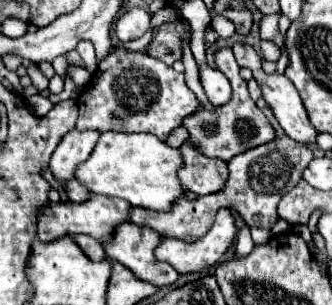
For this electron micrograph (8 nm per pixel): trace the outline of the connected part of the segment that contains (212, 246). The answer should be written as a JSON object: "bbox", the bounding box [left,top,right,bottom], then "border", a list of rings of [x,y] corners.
{"bbox":[155,208,235,274],"border":[[[221,208],[215,216],[213,226],[203,238],[195,242],[183,242],[179,238],[161,236],[155,256],[171,264],[175,270],[179,270],[179,274],[189,274],[221,262],[233,238],[235,238],[233,216],[227,208]]]}

